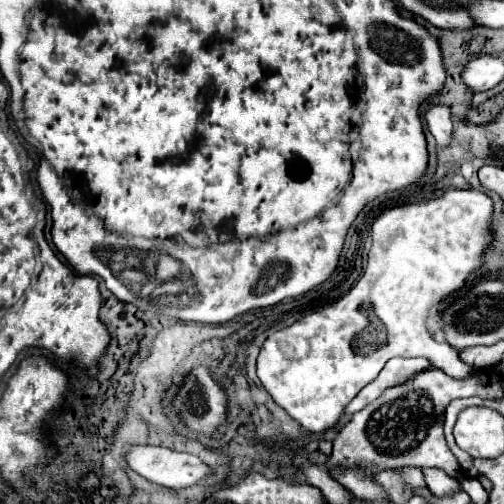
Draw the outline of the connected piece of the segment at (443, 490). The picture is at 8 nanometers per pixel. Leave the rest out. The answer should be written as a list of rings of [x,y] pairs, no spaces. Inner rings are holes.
[[[425,467],[425,469],[421,469],[421,471],[423,471],[423,475],[425,475],[427,487],[429,487],[431,493],[437,495],[437,497],[449,495],[449,493],[457,487],[455,479],[449,477],[449,475],[445,475],[443,469],[437,469],[437,467]]]

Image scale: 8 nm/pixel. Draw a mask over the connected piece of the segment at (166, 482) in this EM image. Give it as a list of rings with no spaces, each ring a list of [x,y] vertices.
[[[129,445],[125,449],[127,465],[151,483],[181,489],[209,475],[209,467],[195,455],[177,453],[153,445]]]

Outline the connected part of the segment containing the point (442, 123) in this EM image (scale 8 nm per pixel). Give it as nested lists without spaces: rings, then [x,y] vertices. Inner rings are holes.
[[[429,105],[425,111],[425,121],[427,121],[431,135],[435,137],[435,141],[439,145],[451,143],[453,123],[451,123],[451,113],[449,113],[447,105]]]

